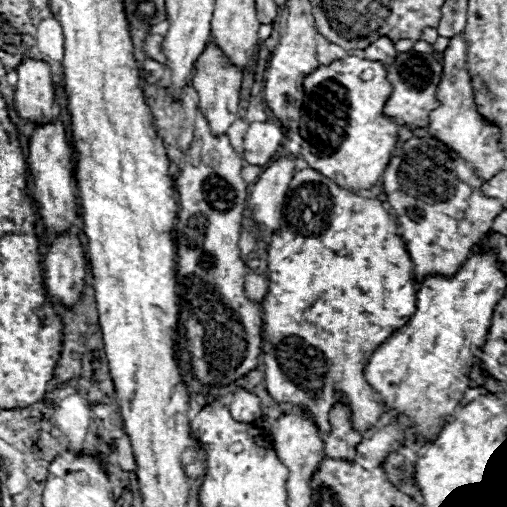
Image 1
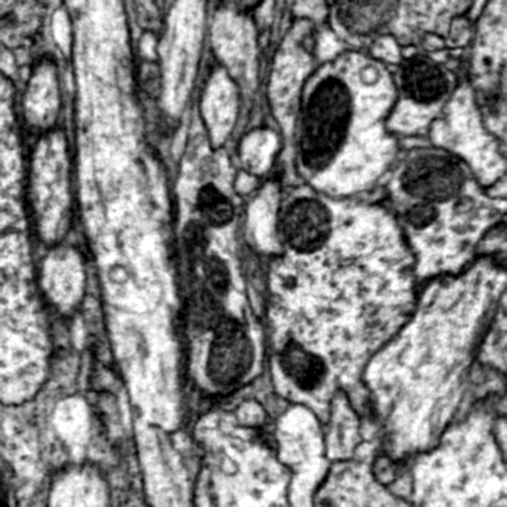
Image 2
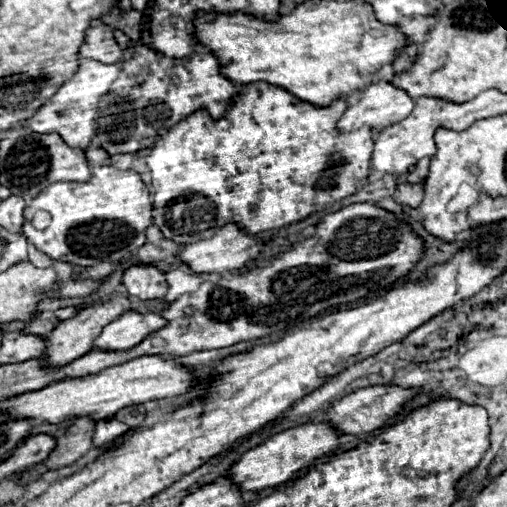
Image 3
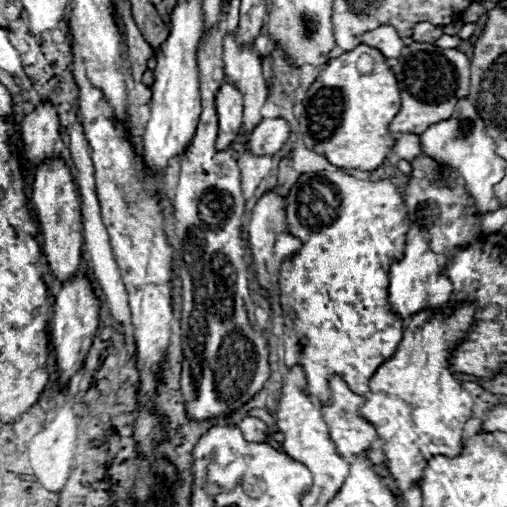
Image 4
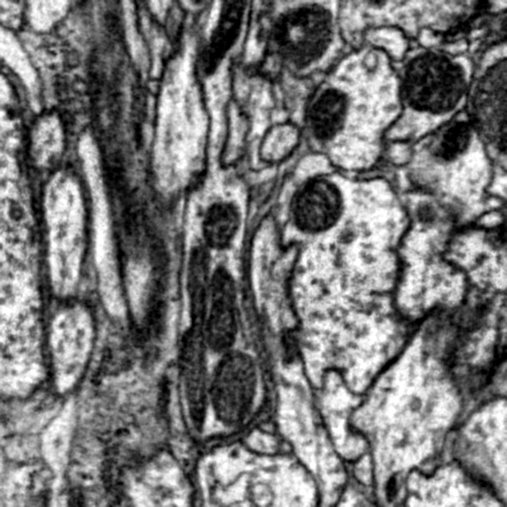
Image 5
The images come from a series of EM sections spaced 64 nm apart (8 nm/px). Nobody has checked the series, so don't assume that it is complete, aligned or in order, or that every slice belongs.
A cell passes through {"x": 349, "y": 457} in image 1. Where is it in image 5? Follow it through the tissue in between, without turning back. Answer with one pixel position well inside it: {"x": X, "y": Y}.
{"x": 335, "y": 403}

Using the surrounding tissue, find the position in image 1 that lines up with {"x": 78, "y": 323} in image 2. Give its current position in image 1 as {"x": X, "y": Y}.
{"x": 80, "y": 331}

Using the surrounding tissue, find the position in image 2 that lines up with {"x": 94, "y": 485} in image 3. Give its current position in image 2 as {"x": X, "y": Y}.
{"x": 103, "y": 12}

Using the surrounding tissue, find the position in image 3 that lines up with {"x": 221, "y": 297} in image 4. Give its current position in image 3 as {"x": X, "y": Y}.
{"x": 317, "y": 271}

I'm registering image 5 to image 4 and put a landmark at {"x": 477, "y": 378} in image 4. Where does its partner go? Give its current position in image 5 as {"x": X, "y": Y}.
{"x": 480, "y": 375}

